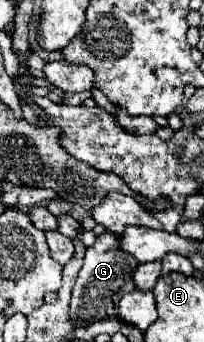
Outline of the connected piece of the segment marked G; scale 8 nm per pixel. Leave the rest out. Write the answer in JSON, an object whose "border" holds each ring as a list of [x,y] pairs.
{"border":[[[105,230],[97,242],[93,246],[87,248],[85,258],[83,258],[83,268],[79,270],[75,288],[73,288],[73,296],[71,296],[71,322],[75,322],[75,326],[89,326],[93,322],[99,322],[105,318],[105,310],[109,300],[113,298],[113,294],[133,278],[135,268],[139,266],[137,258],[133,258],[129,252],[121,250],[121,234],[109,232]]]}

